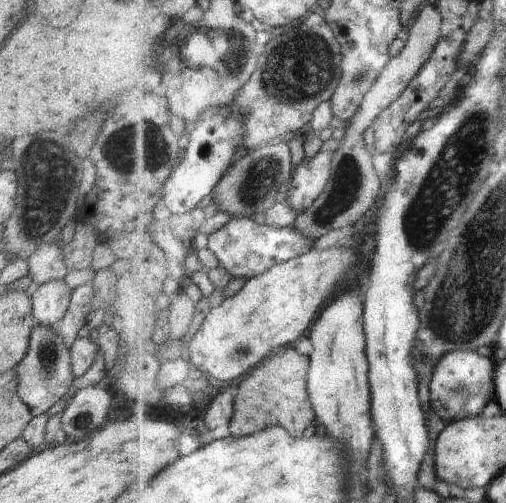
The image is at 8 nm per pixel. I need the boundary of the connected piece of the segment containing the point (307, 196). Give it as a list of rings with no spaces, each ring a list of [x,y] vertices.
[[[329,140],[317,158],[303,162],[291,182],[289,202],[297,212],[307,212],[331,180],[331,162],[341,142]]]

